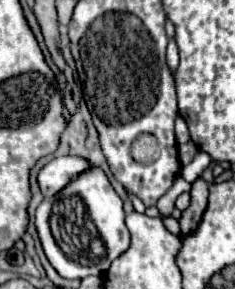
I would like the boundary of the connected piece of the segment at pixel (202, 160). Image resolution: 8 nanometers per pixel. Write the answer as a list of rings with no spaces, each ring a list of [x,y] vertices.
[[[202,150],[198,151],[194,159],[181,170],[181,176],[189,183],[193,183],[202,175],[212,162],[210,155]]]

